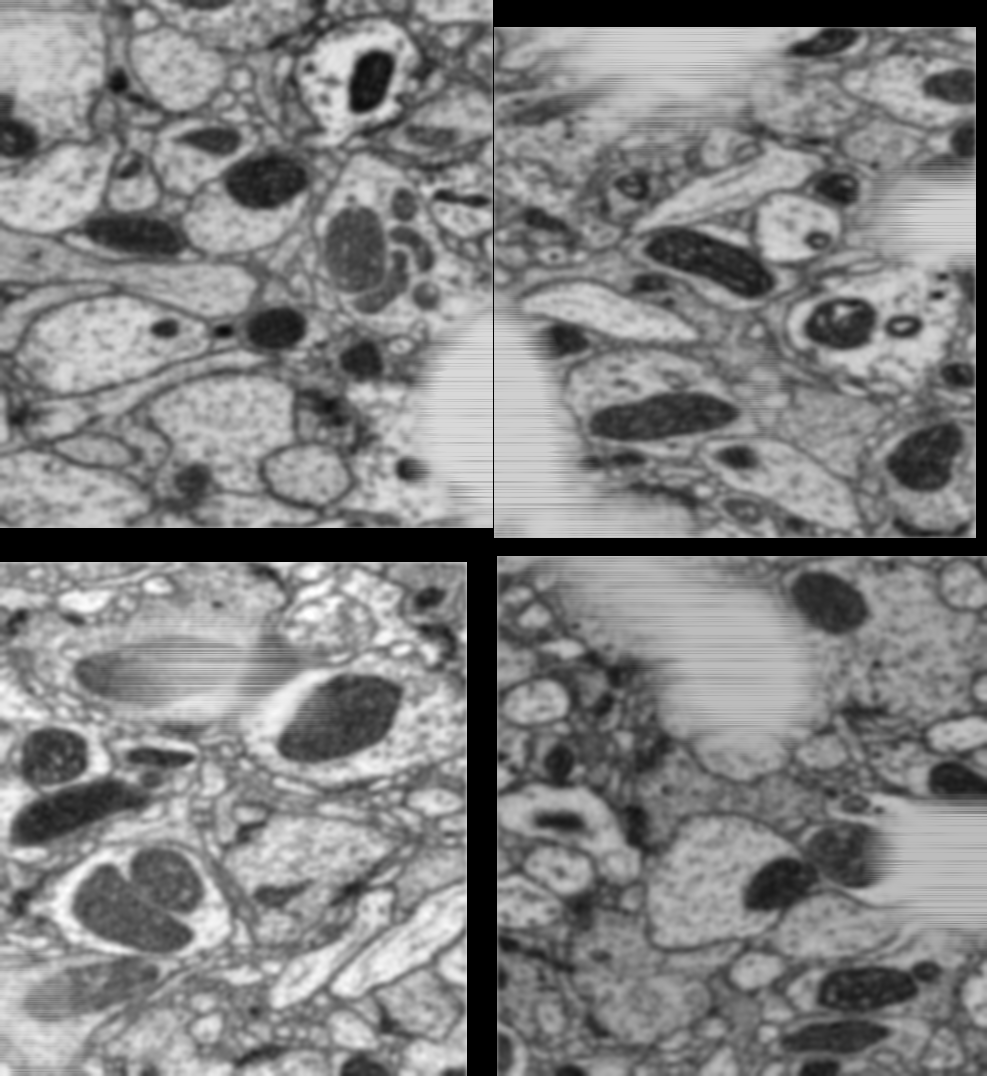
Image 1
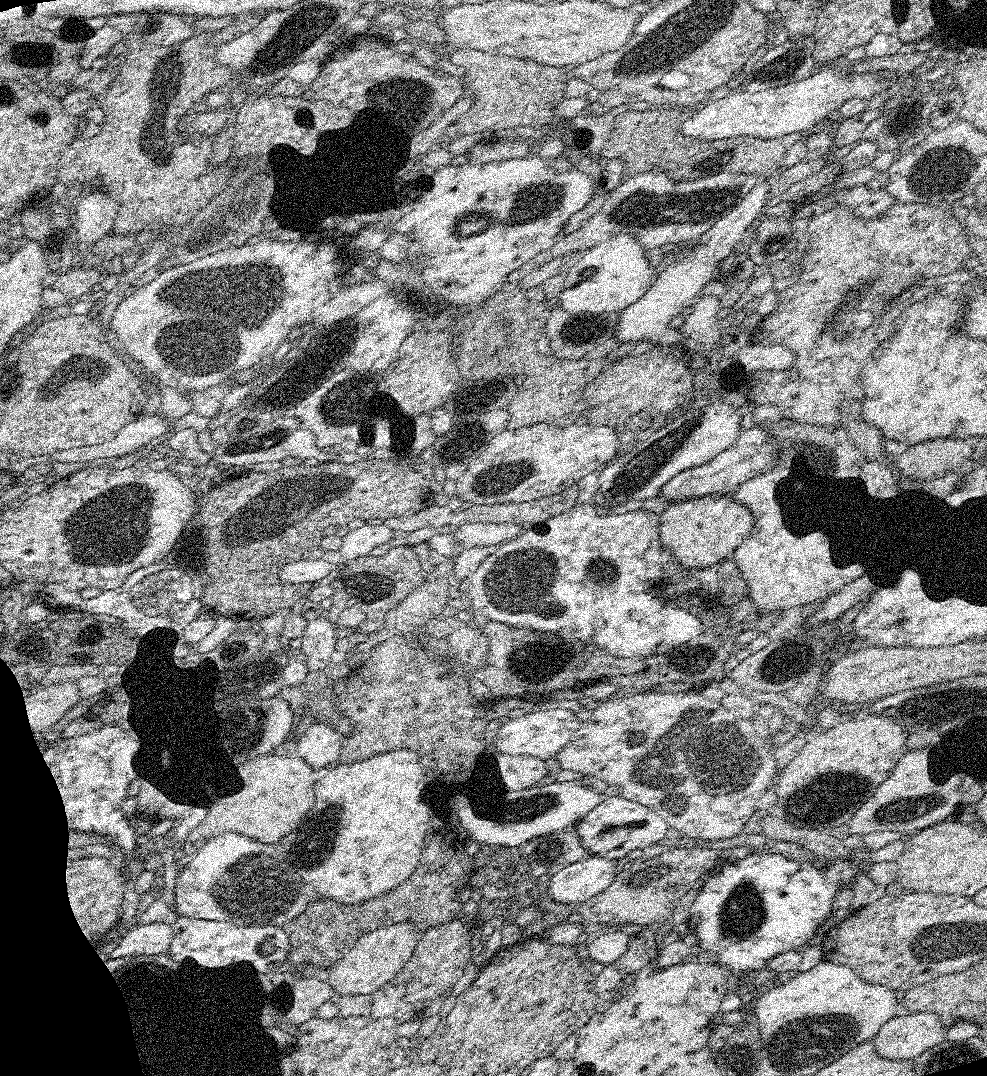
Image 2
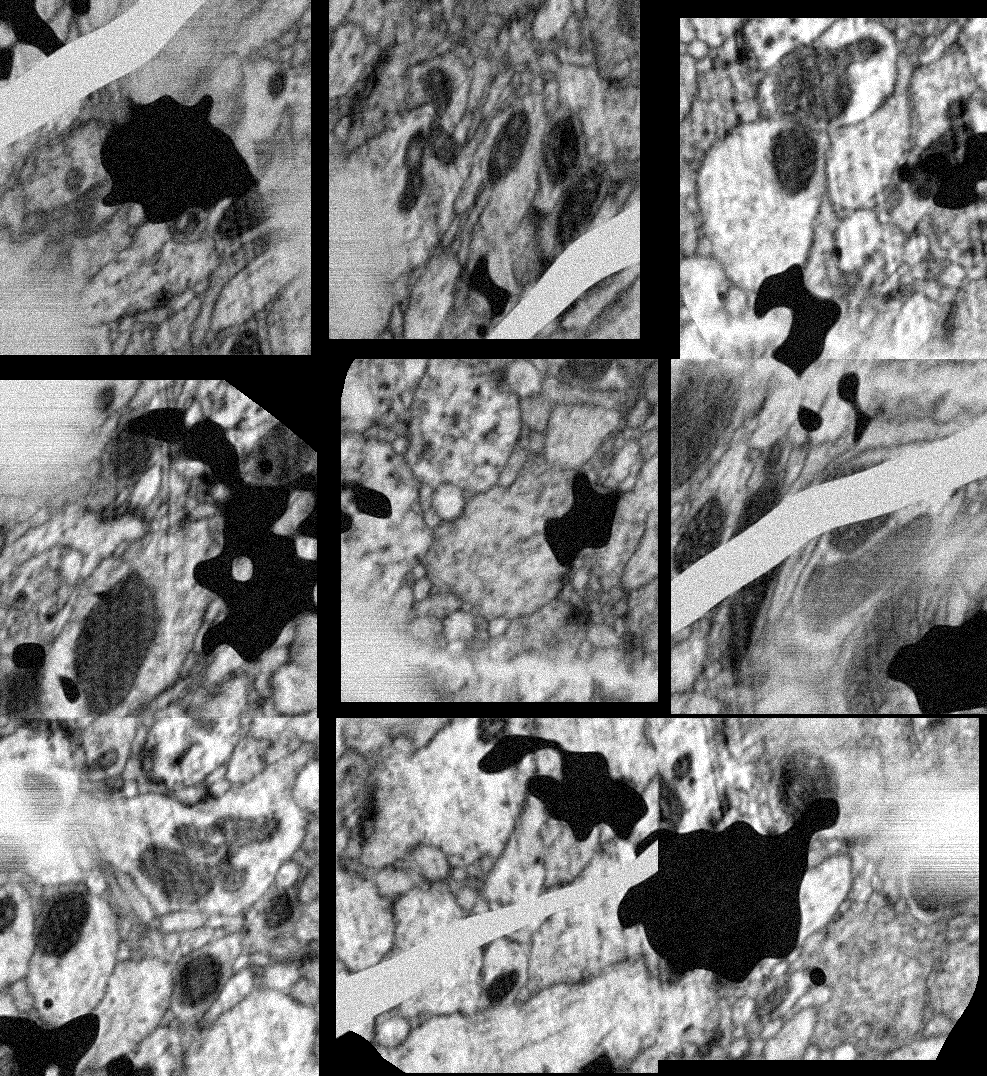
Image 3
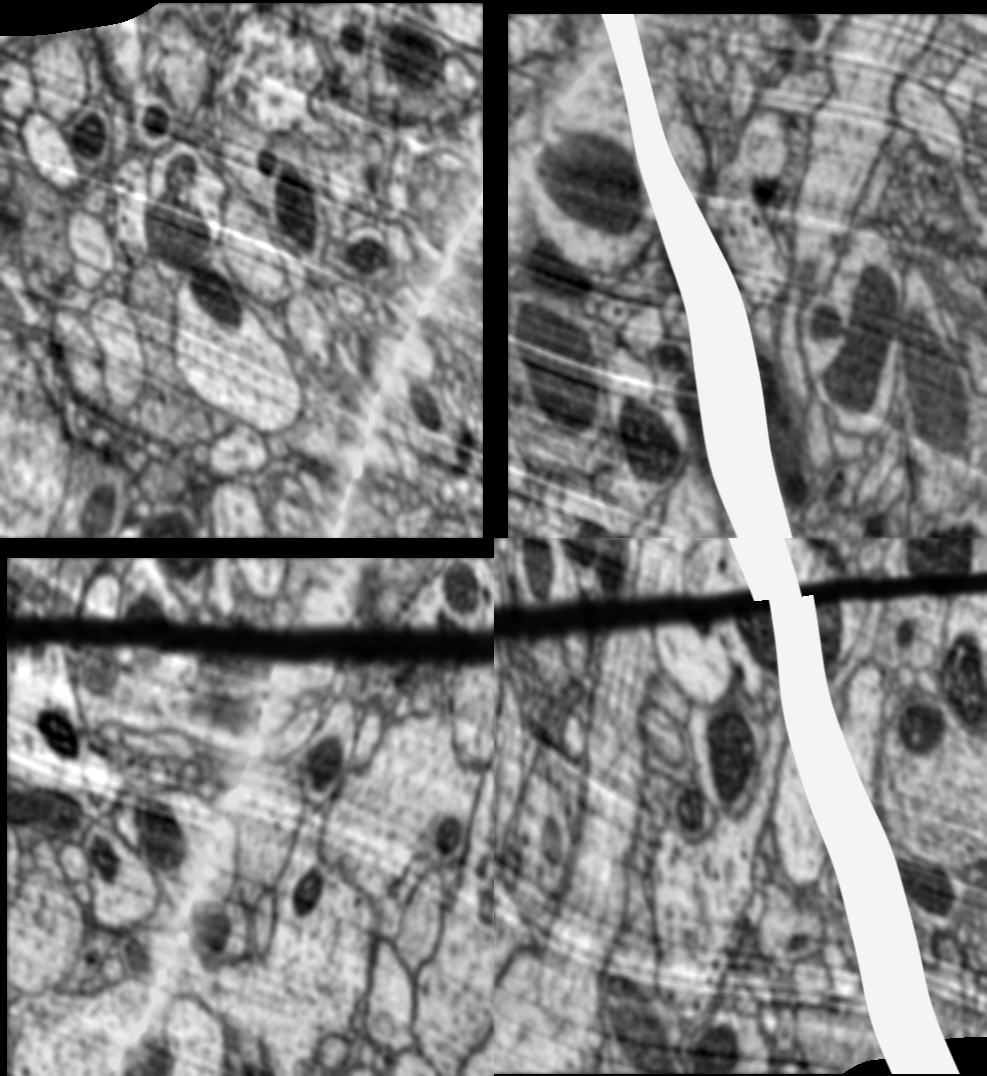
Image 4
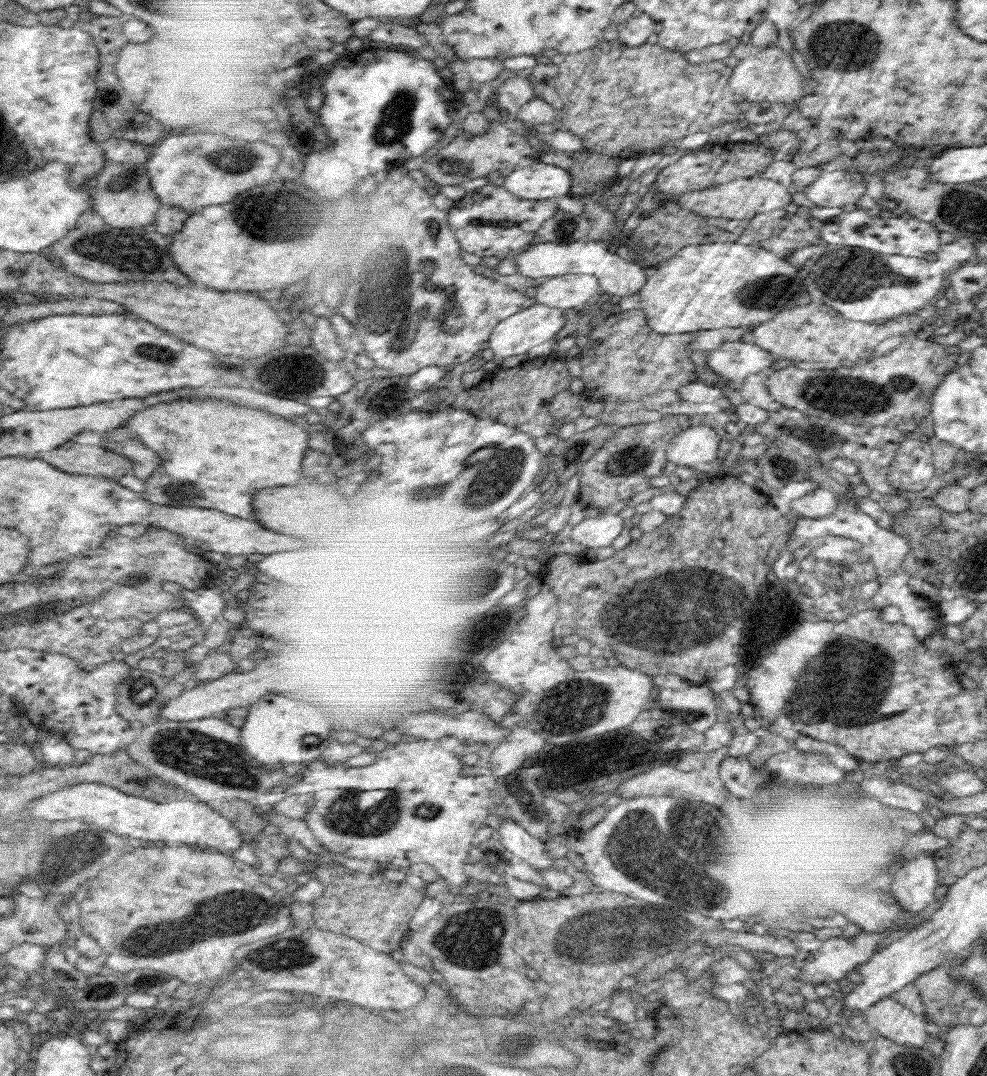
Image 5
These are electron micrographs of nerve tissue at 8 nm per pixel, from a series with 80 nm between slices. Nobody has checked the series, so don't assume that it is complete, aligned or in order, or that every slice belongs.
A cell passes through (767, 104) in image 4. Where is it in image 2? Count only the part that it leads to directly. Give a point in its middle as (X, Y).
(13, 297)

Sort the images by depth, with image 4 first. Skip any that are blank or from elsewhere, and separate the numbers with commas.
4, 3, 5, 1, 2

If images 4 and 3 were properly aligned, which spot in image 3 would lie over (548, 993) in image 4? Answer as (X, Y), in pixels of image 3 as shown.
(644, 987)

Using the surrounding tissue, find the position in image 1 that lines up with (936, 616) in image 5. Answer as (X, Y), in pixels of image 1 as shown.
(447, 641)

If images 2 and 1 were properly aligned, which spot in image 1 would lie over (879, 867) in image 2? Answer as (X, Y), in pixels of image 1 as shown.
(241, 87)

